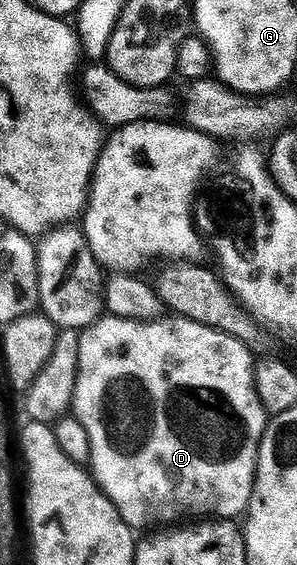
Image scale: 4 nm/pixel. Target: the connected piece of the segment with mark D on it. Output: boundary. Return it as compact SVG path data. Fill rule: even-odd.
M166 315L161 321L156 319L133 319L131 317L101 316L99 321L80 333L80 366L76 380L74 415L86 427L90 435L92 460L90 472L100 489L112 500L122 519L133 531L151 530L153 527L172 527L183 517L188 519L236 519L247 514L252 498L252 488L256 482L256 460L260 458L260 444L268 429L269 414L264 412L258 399L254 383L254 356L240 342L239 336L211 329L202 323L194 323L185 317Z

